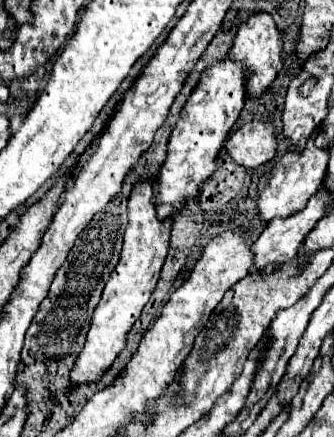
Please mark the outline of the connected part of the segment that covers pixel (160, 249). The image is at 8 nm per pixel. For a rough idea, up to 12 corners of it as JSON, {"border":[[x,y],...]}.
{"border":[[153,181],[133,183],[123,251],[93,313],[73,383],[125,349],[167,257]]}

